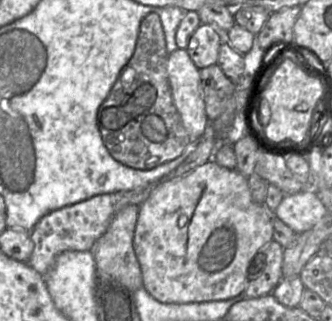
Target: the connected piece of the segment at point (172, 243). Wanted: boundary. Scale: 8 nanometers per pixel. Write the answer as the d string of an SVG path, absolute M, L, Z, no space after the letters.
M208 160L183 177L161 180L151 187L149 196L139 206L139 214L134 232L134 251L141 268L142 286L153 298L162 303L227 300L242 294L247 286L247 269L251 260L261 248L273 240L270 212L264 204L258 204L252 199L248 186L248 178L244 177L236 169L227 169L218 165L214 160Z

